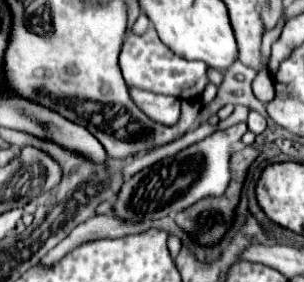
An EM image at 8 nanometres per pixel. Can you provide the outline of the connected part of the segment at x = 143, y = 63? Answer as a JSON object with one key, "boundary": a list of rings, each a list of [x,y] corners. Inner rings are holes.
{"boundary":[[[150,27],[146,33],[136,35],[128,33],[122,53],[120,53],[120,69],[124,75],[124,81],[128,87],[138,87],[144,91],[160,93],[160,95],[172,95],[184,101],[200,101],[204,87],[210,83],[206,75],[206,63],[202,61],[186,61],[170,51],[160,39],[154,27]]]}

